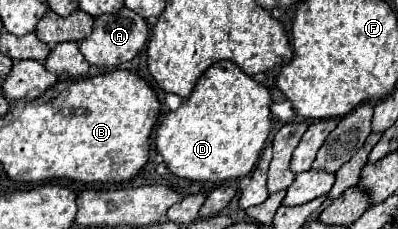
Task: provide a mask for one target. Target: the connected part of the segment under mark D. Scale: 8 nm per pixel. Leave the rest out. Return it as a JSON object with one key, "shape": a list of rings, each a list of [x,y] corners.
{"shape":[[[217,61],[199,77],[197,85],[193,87],[193,93],[187,99],[183,99],[179,109],[171,111],[161,121],[155,133],[155,147],[163,155],[167,169],[177,177],[213,184],[229,179],[241,179],[251,173],[269,137],[271,131],[269,103],[271,103],[271,95],[265,87],[261,87],[257,81],[245,75],[235,63]]]}

